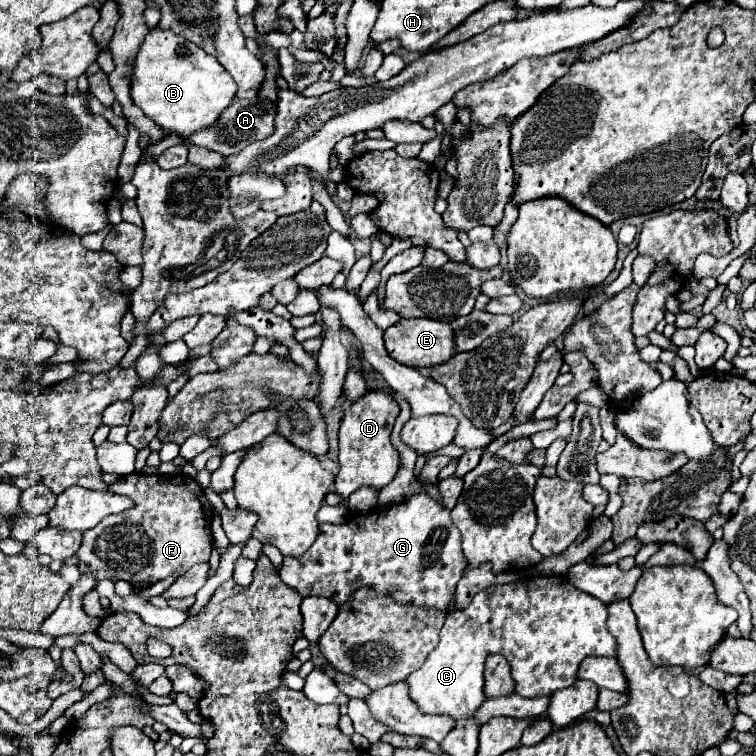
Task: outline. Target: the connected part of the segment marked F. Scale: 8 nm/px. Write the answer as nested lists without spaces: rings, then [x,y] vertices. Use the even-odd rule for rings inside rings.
[[[130,474],[120,478],[118,482],[110,484],[108,488],[110,492],[116,494],[124,494],[130,496],[136,502],[136,508],[120,512],[120,514],[112,514],[108,518],[104,518],[96,528],[84,532],[82,538],[82,546],[76,552],[76,556],[80,558],[78,568],[82,572],[92,572],[98,580],[126,580],[130,584],[144,584],[150,586],[158,580],[164,580],[166,576],[178,572],[186,572],[192,564],[198,562],[208,562],[210,560],[210,552],[212,552],[212,532],[210,532],[210,502],[204,496],[204,490],[196,484],[196,480],[192,480],[186,474]]]

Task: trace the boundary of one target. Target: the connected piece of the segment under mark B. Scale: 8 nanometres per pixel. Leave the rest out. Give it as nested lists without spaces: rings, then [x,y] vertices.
[[[158,26],[152,28],[142,40],[138,52],[134,54],[132,74],[130,74],[130,98],[148,118],[152,118],[164,130],[170,130],[180,136],[190,136],[200,128],[212,126],[216,122],[216,116],[220,116],[220,112],[228,108],[234,94],[236,94],[236,84],[232,76],[228,76],[228,72],[220,66],[220,62],[214,56],[208,56],[196,44],[176,36],[170,30],[162,30]]]

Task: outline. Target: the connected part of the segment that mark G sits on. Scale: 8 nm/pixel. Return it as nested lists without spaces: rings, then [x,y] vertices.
[[[416,492],[408,498],[408,502],[352,516],[358,518],[350,518],[344,524],[322,524],[316,544],[312,544],[312,548],[308,548],[304,556],[284,558],[284,564],[280,568],[280,580],[290,588],[298,590],[302,596],[332,596],[336,604],[348,602],[356,588],[368,584],[374,586],[378,592],[392,596],[394,600],[400,600],[402,604],[434,606],[438,610],[446,610],[450,596],[454,594],[456,584],[468,566],[468,560],[462,552],[460,530],[452,524],[450,510],[438,504],[430,494]]]

